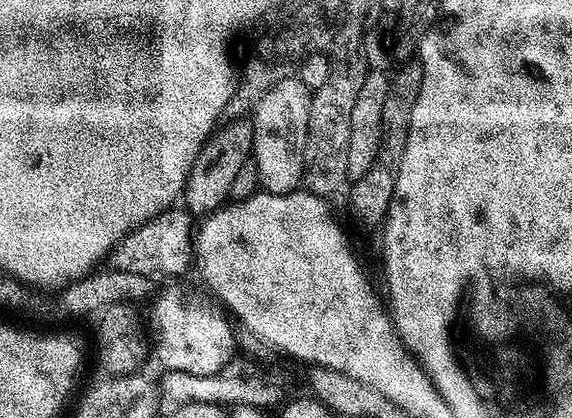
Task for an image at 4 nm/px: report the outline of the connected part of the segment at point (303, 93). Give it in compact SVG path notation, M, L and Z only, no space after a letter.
M294 75L275 83L259 99L256 109L251 114L253 123L253 155L252 160L259 167L260 188L266 193L292 193L302 184L304 175L304 140L307 139L308 109L311 90L306 87L300 76Z

